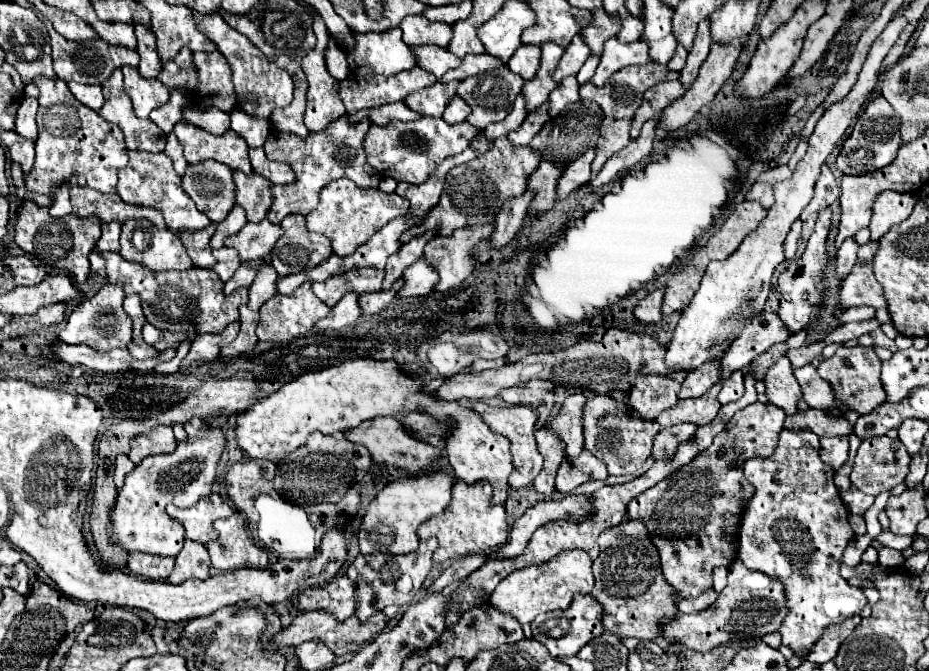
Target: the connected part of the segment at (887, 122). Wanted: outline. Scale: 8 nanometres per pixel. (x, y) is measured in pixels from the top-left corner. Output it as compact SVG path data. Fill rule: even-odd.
M877 95L871 103L867 103L867 107L863 109L861 117L853 127L853 133L843 143L843 149L837 157L837 169L843 171L845 175L865 175L893 163L901 147L899 125L901 125L901 119L893 111L889 101L883 95Z

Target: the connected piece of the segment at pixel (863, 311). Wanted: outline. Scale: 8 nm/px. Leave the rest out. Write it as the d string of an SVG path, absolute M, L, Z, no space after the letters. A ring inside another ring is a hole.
M849 307L849 311L845 311L839 317L839 323L849 323L849 321L865 321L875 317L875 307Z

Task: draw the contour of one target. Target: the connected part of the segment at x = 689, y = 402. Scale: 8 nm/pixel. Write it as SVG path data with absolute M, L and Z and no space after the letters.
M715 383L703 397L681 399L675 407L665 409L657 417L657 423L661 427L671 427L671 425L677 425L677 423L693 423L693 425L701 427L701 425L711 423L711 419L721 409L721 403L717 401L719 389L721 389L721 383Z

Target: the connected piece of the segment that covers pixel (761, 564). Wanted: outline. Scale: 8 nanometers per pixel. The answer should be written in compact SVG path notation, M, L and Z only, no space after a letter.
M783 429L781 435L779 435L779 445L777 445L777 449L775 449L775 453L773 453L771 457L767 457L767 459L759 459L759 457L757 457L757 459L749 459L749 461L745 463L745 477L747 477L747 481L751 481L751 483L755 485L757 491L755 491L755 497L749 501L745 513L743 513L743 521L741 521L741 529L739 529L739 559L741 559L749 569L761 571L761 573L771 575L771 577L779 579L781 583L785 583L789 615L787 615L787 619L783 621L783 625L781 625L779 631L781 631L781 635L783 635L783 643L789 645L793 651L799 651L799 649L811 651L811 647L815 645L815 641L821 637L821 633L823 633L831 623L841 623L841 621L847 619L847 617L859 615L859 611L861 611L861 609L865 607L865 603L867 603L863 591L861 591L859 587L851 587L851 585L839 575L843 551L845 551L845 547L849 545L849 541L855 537L855 533L853 533L853 529L851 529L851 525L849 525L849 521L847 521L849 511L847 511L847 507L843 505L843 501L841 501L841 497L839 497L839 489L837 489L835 483L833 483L833 475L835 475L833 467L825 465L825 463L821 461L821 457L819 457L819 437L817 437L813 431L809 431L809 429L797 429L797 431Z

